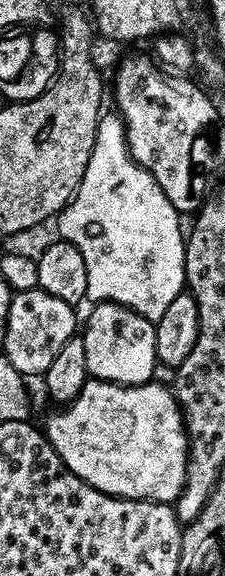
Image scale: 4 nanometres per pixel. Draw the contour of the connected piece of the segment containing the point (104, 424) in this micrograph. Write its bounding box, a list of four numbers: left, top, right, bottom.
[46,378,187,504]

